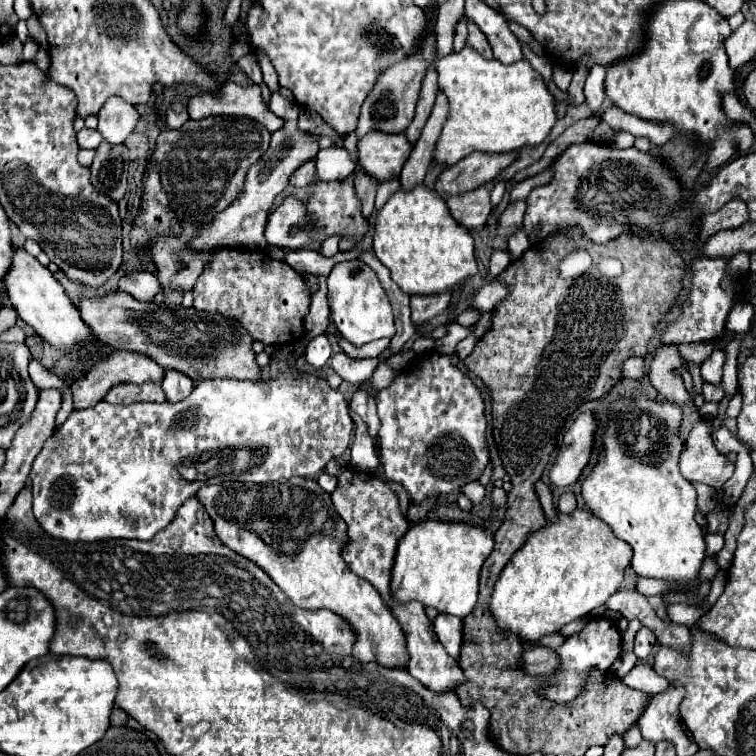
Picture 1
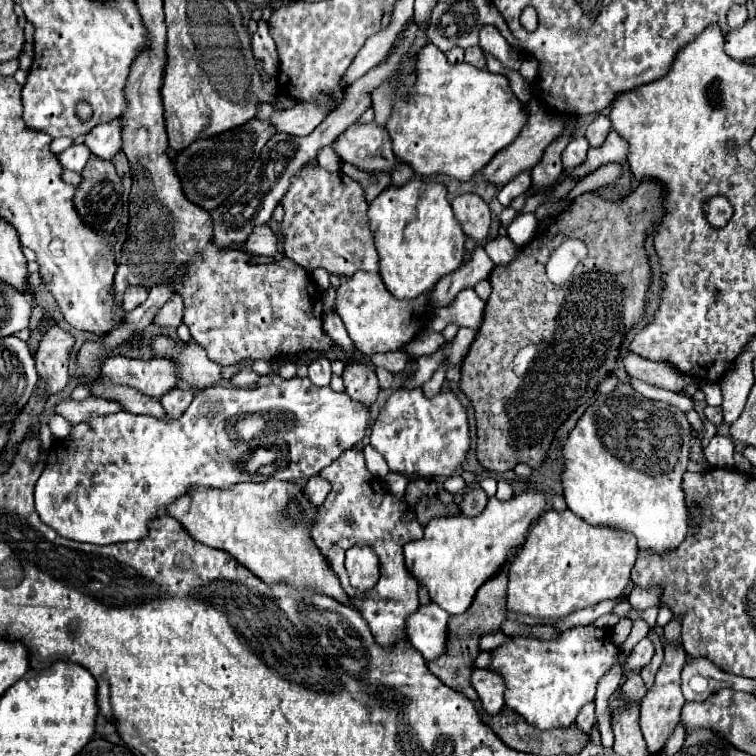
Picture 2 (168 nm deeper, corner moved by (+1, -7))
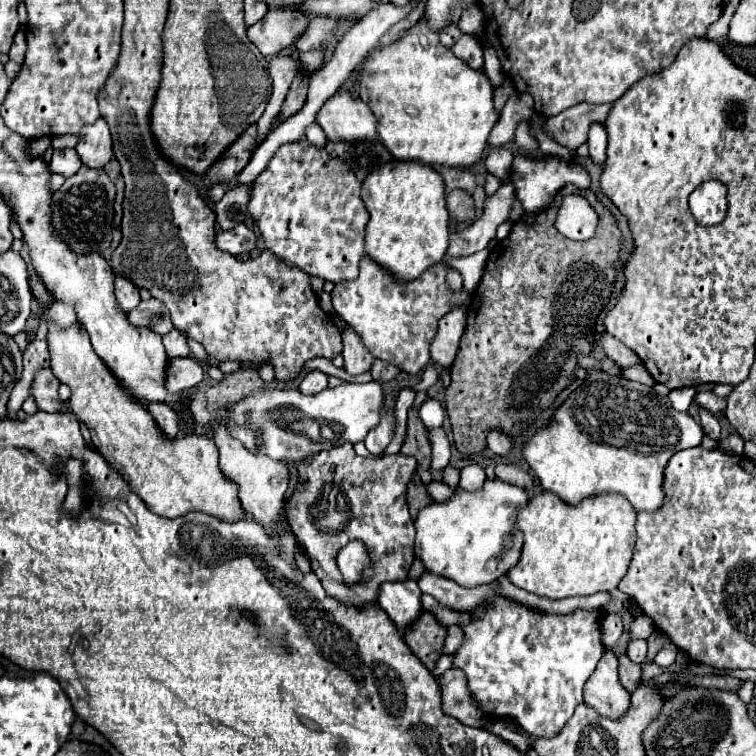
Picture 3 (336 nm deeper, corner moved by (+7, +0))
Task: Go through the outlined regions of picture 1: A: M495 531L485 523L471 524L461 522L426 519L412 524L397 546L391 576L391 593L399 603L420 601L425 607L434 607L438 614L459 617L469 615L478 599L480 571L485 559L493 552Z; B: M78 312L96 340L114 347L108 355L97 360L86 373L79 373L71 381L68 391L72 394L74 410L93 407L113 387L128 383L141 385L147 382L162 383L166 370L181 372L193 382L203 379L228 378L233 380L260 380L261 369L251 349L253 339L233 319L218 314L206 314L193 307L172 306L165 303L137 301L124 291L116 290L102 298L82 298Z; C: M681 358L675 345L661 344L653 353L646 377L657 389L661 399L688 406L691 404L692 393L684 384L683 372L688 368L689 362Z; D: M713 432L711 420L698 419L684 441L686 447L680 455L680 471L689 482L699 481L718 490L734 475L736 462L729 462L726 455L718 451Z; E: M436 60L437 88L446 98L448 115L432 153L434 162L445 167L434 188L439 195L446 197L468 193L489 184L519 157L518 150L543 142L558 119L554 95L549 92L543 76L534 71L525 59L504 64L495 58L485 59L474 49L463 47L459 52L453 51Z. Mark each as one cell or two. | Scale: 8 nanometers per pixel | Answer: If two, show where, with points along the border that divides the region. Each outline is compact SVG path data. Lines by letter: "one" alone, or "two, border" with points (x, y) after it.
A: one
B: two, border (114, 350), (118, 348), (142, 352), (166, 369)
C: one
D: one
E: two, border (517, 150), (506, 152), (475, 151), (445, 167)

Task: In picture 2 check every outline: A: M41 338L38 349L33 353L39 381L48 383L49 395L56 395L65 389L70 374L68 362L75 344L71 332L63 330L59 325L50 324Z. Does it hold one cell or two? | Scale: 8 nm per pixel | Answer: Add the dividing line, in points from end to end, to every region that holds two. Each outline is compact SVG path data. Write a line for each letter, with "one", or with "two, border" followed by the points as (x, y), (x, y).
A: one

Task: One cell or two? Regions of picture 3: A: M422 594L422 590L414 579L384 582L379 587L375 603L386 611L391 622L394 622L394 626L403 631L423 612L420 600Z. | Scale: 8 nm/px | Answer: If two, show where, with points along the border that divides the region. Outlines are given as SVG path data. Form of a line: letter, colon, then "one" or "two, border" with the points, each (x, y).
A: one

